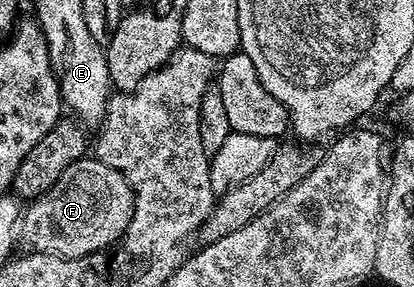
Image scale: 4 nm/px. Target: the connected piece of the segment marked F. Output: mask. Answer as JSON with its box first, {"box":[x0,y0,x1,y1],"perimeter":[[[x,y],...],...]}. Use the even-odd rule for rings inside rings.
{"box":[20,158,133,258],"perimeter":[[[82,158],[71,162],[71,166],[67,166],[67,170],[59,174],[59,182],[55,182],[51,190],[38,196],[24,209],[20,239],[24,243],[26,240],[28,247],[34,252],[51,252],[55,256],[67,258],[89,256],[93,252],[105,250],[108,244],[116,245],[124,236],[132,213],[133,191],[124,174],[107,166],[102,160]]]}

